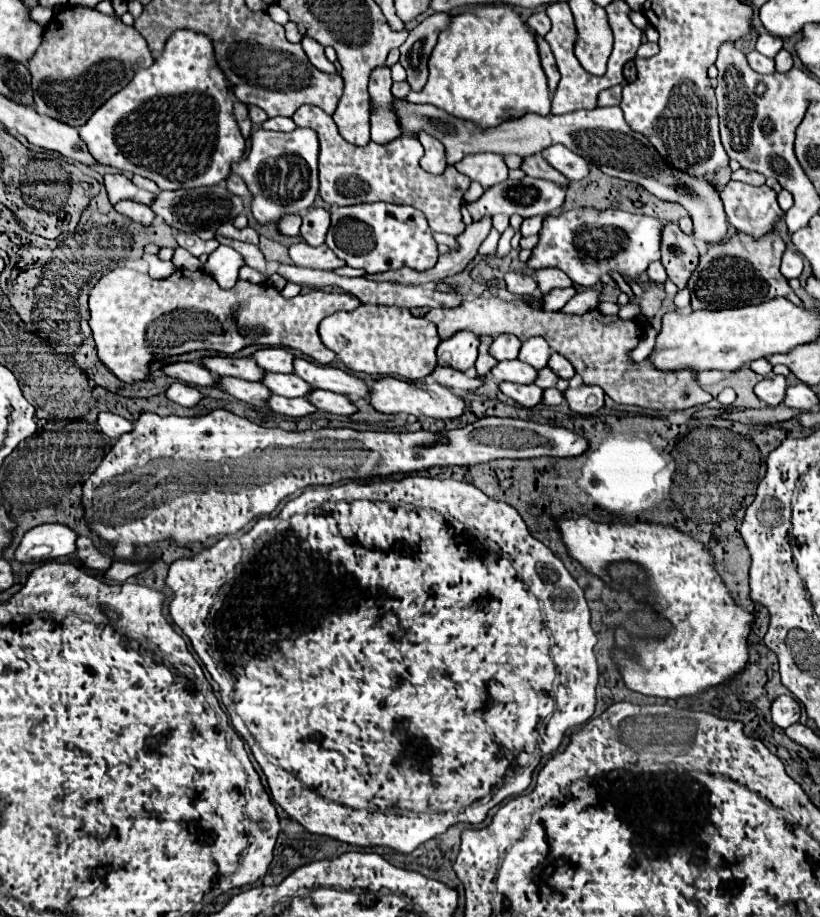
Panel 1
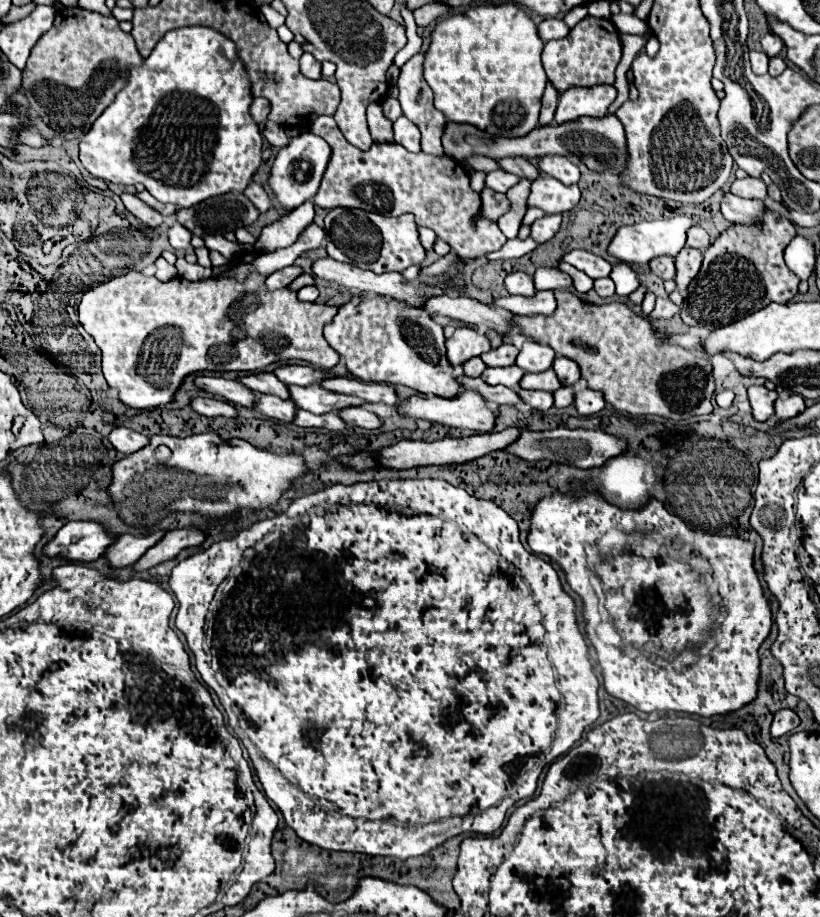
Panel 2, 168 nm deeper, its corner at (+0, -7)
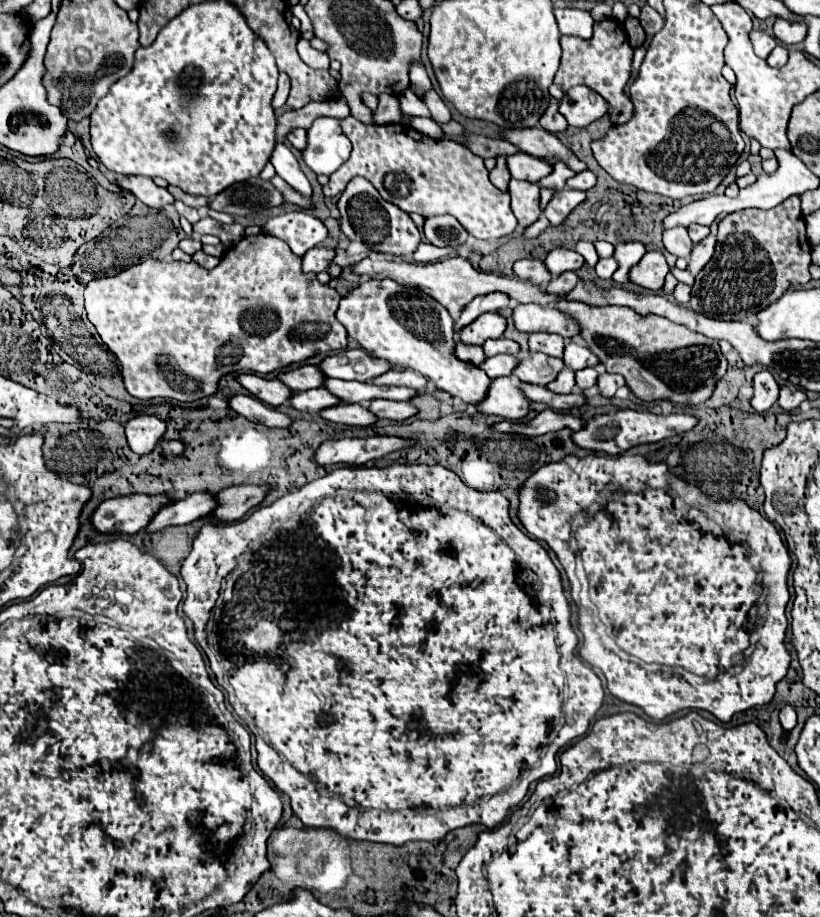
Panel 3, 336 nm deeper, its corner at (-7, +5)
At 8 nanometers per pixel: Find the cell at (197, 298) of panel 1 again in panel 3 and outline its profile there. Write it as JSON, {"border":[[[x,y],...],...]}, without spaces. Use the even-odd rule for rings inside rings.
{"border":[[[267,234],[245,236],[239,244],[235,244],[233,248],[227,250],[227,254],[221,258],[219,266],[213,268],[213,270],[205,270],[197,262],[159,262],[159,260],[149,258],[141,264],[135,264],[135,266],[123,270],[121,274],[91,280],[85,288],[87,318],[95,320],[95,328],[99,332],[101,340],[119,358],[121,376],[123,376],[127,392],[131,396],[139,398],[139,400],[169,398],[169,400],[177,400],[177,402],[195,402],[195,400],[201,400],[201,398],[207,398],[211,394],[215,394],[219,378],[223,374],[229,374],[229,372],[253,370],[253,372],[267,374],[267,372],[279,370],[283,366],[289,366],[293,362],[303,362],[303,360],[307,360],[309,356],[315,356],[315,354],[345,350],[347,348],[347,332],[341,326],[341,322],[337,322],[337,318],[335,318],[335,312],[339,308],[339,300],[341,300],[341,296],[333,288],[321,284],[315,274],[305,274],[301,270],[301,258],[295,256],[283,240],[279,240],[275,236],[267,236]]]}

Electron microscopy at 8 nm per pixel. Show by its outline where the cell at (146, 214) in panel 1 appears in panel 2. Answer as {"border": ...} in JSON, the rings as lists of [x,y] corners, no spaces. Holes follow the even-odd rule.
{"border":[[[122,194],[120,198],[122,198],[124,206],[126,206],[126,208],[136,216],[136,218],[140,218],[142,222],[150,224],[152,228],[156,228],[156,226],[162,224],[164,216],[162,216],[160,212],[156,212],[154,208],[150,208],[148,204],[144,204],[138,196],[134,196],[134,194]]]}

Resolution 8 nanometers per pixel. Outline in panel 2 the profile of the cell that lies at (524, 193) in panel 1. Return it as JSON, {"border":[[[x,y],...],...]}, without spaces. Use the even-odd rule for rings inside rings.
{"border":[[[544,176],[532,182],[532,192],[528,198],[528,206],[542,208],[546,214],[562,214],[572,210],[580,202],[578,184],[564,186],[556,178]]]}

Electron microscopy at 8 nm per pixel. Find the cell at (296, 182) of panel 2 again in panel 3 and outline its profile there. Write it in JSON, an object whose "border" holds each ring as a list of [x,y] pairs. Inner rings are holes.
{"border":[[[317,118],[307,130],[303,162],[317,174],[331,176],[351,154],[351,142],[341,132],[337,118]]]}

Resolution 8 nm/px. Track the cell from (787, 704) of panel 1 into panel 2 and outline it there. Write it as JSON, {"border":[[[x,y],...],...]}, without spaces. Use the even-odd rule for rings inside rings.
{"border":[[[790,708],[780,710],[780,712],[774,716],[774,722],[772,722],[772,736],[774,736],[774,738],[780,738],[780,736],[792,732],[798,724],[800,724],[800,718],[796,716],[794,710],[790,710]]]}

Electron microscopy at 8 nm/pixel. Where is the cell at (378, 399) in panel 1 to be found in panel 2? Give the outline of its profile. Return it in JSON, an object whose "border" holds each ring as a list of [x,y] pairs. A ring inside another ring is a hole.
{"border":[[[464,390],[456,400],[444,400],[438,396],[412,396],[398,406],[400,414],[424,418],[442,426],[460,430],[492,432],[496,426],[496,412],[486,406],[486,400],[474,392]]]}

